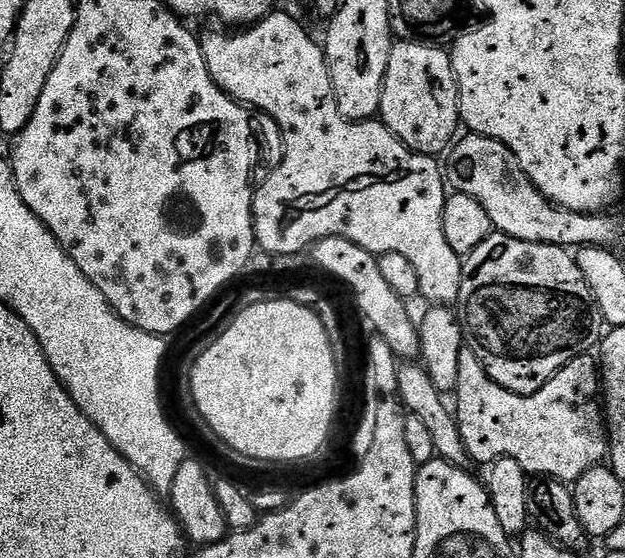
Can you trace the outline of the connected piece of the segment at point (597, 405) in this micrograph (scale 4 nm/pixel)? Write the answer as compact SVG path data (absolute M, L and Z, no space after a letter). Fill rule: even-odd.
M469 349L464 350L461 357L461 365L459 366L459 383L453 392L454 417L457 425L461 429L461 441L465 441L465 449L468 456L472 460L475 459L482 465L490 465L497 459L512 459L517 461L517 465L521 465L521 469L527 471L528 476L542 477L544 479L559 479L562 483L568 485L574 484L576 479L580 479L590 467L600 466L608 458L609 455L609 436L607 434L607 425L605 422L605 407L601 402L601 367L597 362L594 354L588 353L585 355L578 355L571 363L566 363L564 367L555 372L550 379L547 380L545 386L542 387L537 393L532 395L518 395L509 389L505 389L501 385L497 385L489 377L489 373L481 365L481 361Z

